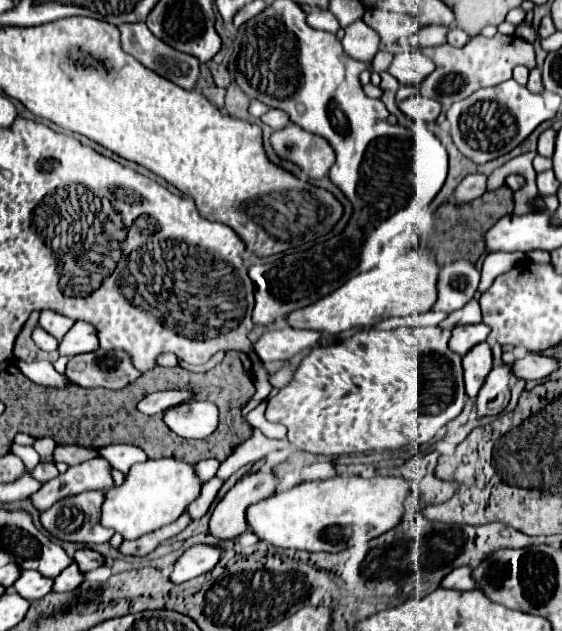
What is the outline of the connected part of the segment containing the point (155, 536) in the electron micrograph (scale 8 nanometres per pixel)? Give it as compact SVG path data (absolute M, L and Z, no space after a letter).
M182 513L174 523L158 529L158 531L152 531L148 535L142 535L140 539L134 539L134 541L124 541L120 545L120 553L124 555L148 555L150 551L154 551L162 541L178 535L186 525L190 523L190 515L188 513Z

